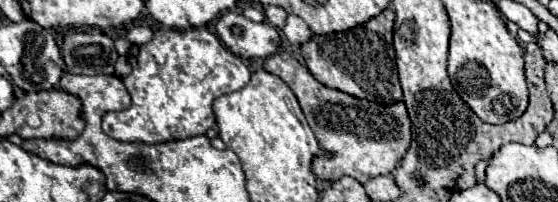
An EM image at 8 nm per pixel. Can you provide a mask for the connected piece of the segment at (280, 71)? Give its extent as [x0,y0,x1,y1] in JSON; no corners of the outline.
[262,52,412,182]

